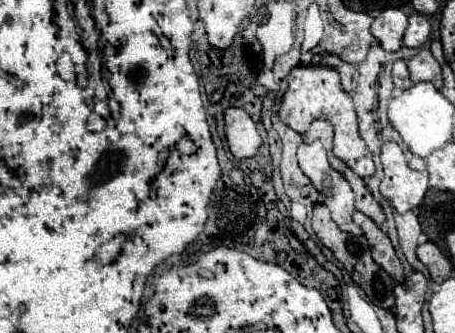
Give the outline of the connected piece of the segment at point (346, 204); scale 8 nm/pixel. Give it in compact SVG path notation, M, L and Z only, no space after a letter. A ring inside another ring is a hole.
M313 140L309 144L301 144L297 150L299 166L301 170L311 178L313 186L321 192L325 198L323 204L329 208L333 222L355 236L361 236L361 228L353 224L351 214L355 210L355 194L349 186L349 182L329 166L327 152L319 140Z

